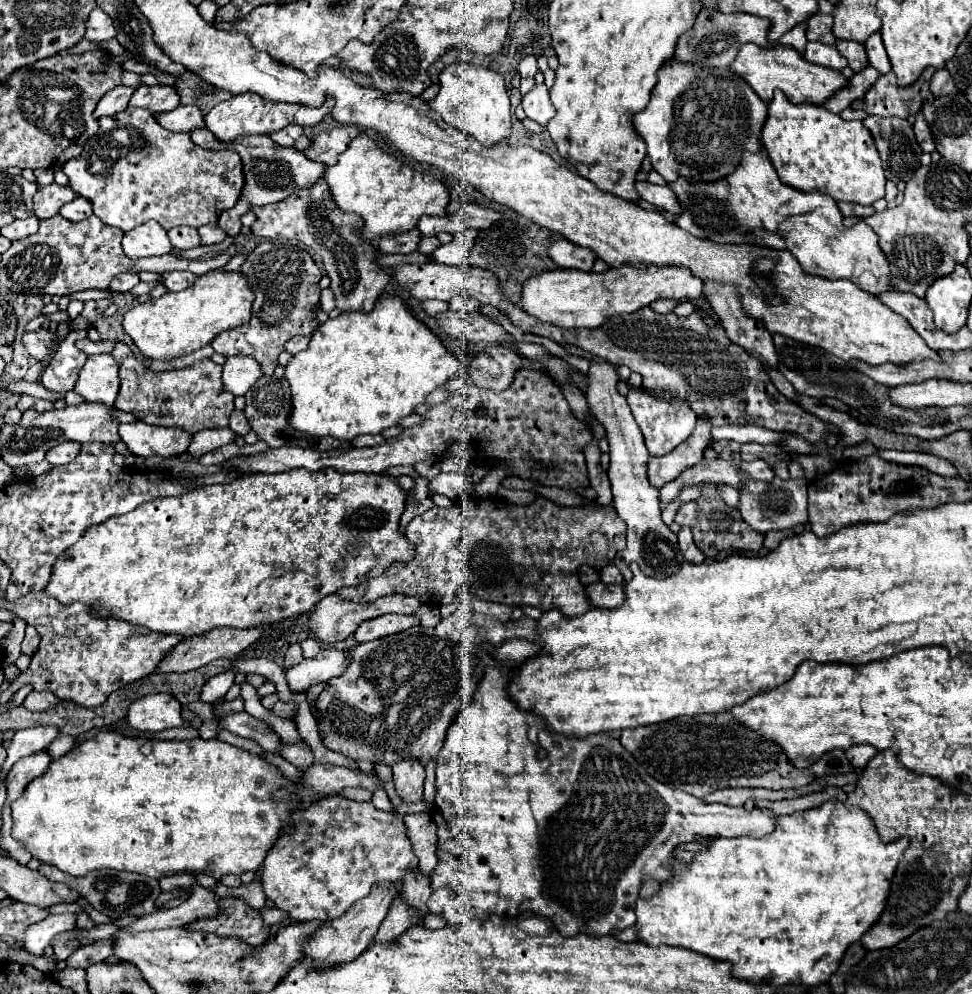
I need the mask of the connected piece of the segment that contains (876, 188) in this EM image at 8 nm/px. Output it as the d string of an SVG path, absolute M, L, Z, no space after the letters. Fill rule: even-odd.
M775 91L767 113L769 115L761 129L761 143L773 167L777 169L779 179L785 185L791 185L805 193L819 191L823 195L831 195L835 201L849 201L859 205L871 205L885 195L885 175L881 159L877 155L877 149L873 147L873 137L869 135L869 131L865 131L865 125L861 121L845 121L837 113L831 113L821 105L793 105L781 91Z

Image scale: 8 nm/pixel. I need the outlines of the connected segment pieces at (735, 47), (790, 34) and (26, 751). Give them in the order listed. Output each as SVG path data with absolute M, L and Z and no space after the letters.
M703 9L697 17L697 23L681 35L681 41L677 43L677 49L675 49L675 59L685 63L725 67L733 63L743 43L753 41L759 47L767 47L767 31L769 31L767 19L753 17L747 13L721 13L715 9Z
M803 21L803 23L797 23L791 31L787 31L787 33L779 39L779 43L783 43L783 45L789 45L789 47L797 49L801 55L803 55L803 51L805 51L805 43L807 43L805 27L803 27L803 25L807 25L807 23L805 23L805 21Z
M31 727L31 729L17 731L13 741L11 741L11 747L7 749L7 759L5 759L3 767L1 767L3 775L7 775L11 771L13 763L17 759L47 749L57 735L59 735L57 727Z

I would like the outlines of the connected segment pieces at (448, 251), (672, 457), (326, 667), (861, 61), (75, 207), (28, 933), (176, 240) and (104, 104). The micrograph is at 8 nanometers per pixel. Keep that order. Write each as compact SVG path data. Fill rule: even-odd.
M465 229L465 231L457 233L451 243L441 245L439 249L435 249L435 251L431 253L431 257L437 259L437 263L463 265L465 259L469 257L469 253L471 253L471 247L473 247L473 243L475 243L477 233L479 233L477 229Z
M697 417L697 427L693 431L693 435L689 435L689 439L685 439L685 443L677 445L671 453L663 455L663 457L651 457L649 465L647 465L647 477L649 483L655 485L657 489L661 489L665 483L673 481L679 473L683 473L685 469L699 465L703 461L703 451L709 447L711 443L711 423L707 417Z
M323 649L313 659L303 659L303 663L289 667L285 671L289 689L293 693L303 693L315 683L329 681L337 675L345 673L345 667L349 667L349 655L347 651L337 649Z
M837 41L835 43L837 51L849 61L849 67L859 73L867 67L867 55L865 55L865 45L857 41Z
M77 195L71 203L67 203L65 207L61 207L59 215L65 217L67 221L83 221L83 219L89 219L93 215L93 211L91 211L89 199Z
M61 913L61 915L49 915L41 923L29 925L25 929L25 947L31 955L43 955L43 949L53 941L55 935L73 931L77 917L73 913Z
M173 227L169 231L169 239L177 249L193 249L201 245L201 239L195 227Z
M123 85L113 87L111 91L105 93L103 99L99 99L93 115L99 119L103 115L115 115L119 111L125 111L127 103L129 103L129 99L133 95L133 91L135 91L135 87L123 87Z

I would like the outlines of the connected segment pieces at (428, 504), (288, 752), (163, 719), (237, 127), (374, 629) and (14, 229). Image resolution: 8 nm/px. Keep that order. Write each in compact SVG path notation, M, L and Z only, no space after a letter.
M409 497L409 503L407 503L407 507L405 507L403 515L401 515L401 531L405 531L407 523L409 523L413 517L429 511L431 507L433 507L433 501L431 501L429 497L423 499L423 501L415 501L415 497Z
M281 741L281 751L277 751L277 755L283 757L285 761L293 763L301 771L305 771L307 767L311 767L315 763L313 751L311 751L311 747L305 741L299 741L299 743L285 743L285 741Z
M165 693L147 695L131 703L127 721L133 729L143 733L159 733L165 729L185 725L181 719L181 705L173 695Z
M241 93L237 97L231 97L227 101L217 103L207 115L205 115L205 125L207 129L225 143L231 143L237 135L249 135L249 133L257 133L257 135L267 135L273 133L285 125L301 125L301 127L311 127L317 125L327 113L331 113L333 109L333 99L325 99L325 103L321 107L305 107L305 105L291 105L291 103L275 103L275 101L267 101L263 97L259 97L257 93Z
M381 615L377 619L363 621L359 629L355 631L355 641L357 643L369 643L387 635L401 633L409 627L419 625L419 619L415 615Z
M27 217L27 219L15 219L11 225L3 227L1 235L11 241L17 241L17 239L25 239L25 237L37 233L37 229L39 229L39 219Z

